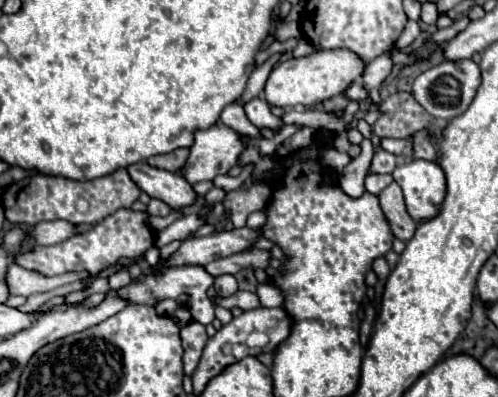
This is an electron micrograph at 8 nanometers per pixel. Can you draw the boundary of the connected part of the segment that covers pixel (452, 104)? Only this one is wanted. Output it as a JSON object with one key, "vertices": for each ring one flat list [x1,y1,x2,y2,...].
{"vertices":[[462,59,460,63,440,63,428,71,424,71,412,85,412,95,414,99,432,115,432,117,442,117,442,119,454,119,462,115,470,103,474,101,474,95,480,87,480,69,474,61]]}

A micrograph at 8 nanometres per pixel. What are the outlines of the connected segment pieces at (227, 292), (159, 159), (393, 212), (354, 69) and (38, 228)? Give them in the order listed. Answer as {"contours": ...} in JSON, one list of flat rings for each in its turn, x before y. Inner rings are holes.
{"contours":[[[220,275,220,277,216,277,214,289,216,289,218,295,230,297,230,295,234,295,238,291,238,283,236,283,236,279,232,275]],[[180,149,180,151,172,151,168,155,156,155,156,157,148,159,148,165,156,167,156,169,166,169,170,173,180,173,182,167,186,165,188,153,190,153,188,149]],[[398,183,388,185,380,195,380,207,386,215,386,221,390,225,390,231,394,233,396,239,400,241,410,241,414,231,416,231,416,223,410,219,410,215,406,213,406,205,404,205,404,197,402,197,402,189]],[[320,49,308,57,288,59,288,61,278,63,268,77,264,93,266,93,268,103,276,105,276,107,292,107,296,103,300,103,304,107,312,107,316,103,322,103,324,99,340,95,350,83,360,79,364,75,364,71,366,71,366,63,354,51,350,51,350,49,328,49,328,51]],[[42,221,32,227,32,237,36,239,38,245,54,245,54,243,60,243,60,241,68,239,70,235,74,235,74,231,76,231,76,227,72,223]]]}

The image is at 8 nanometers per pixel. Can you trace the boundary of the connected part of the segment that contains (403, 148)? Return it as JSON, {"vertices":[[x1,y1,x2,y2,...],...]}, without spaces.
{"vertices":[[380,139,380,149,388,151,388,153,412,153,412,141,408,139]]}

